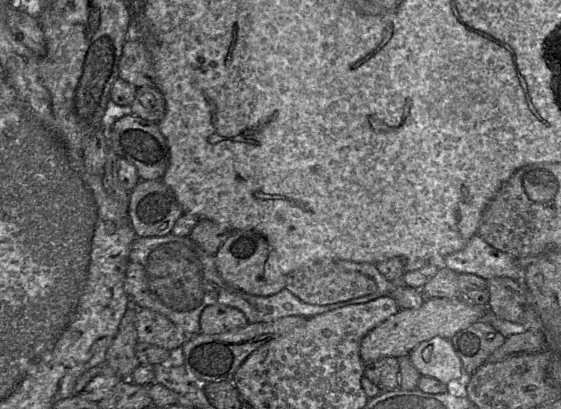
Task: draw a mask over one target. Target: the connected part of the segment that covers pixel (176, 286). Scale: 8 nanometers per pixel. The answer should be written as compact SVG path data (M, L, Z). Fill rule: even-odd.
M169 233L158 237L137 237L134 240L129 254L124 290L130 299L130 304L163 314L179 326L187 336L194 336L200 333L200 316L209 305L221 304L236 308L244 313L249 323L272 322L286 316L309 318L344 306L367 303L390 295L398 285L398 282L387 280L377 270L375 264L345 260L336 261L336 264L341 270L358 272L372 278L376 283L376 291L359 298L328 305L305 303L287 288L269 296L247 294L223 281L216 268L214 255L207 254L189 236L181 237Z

